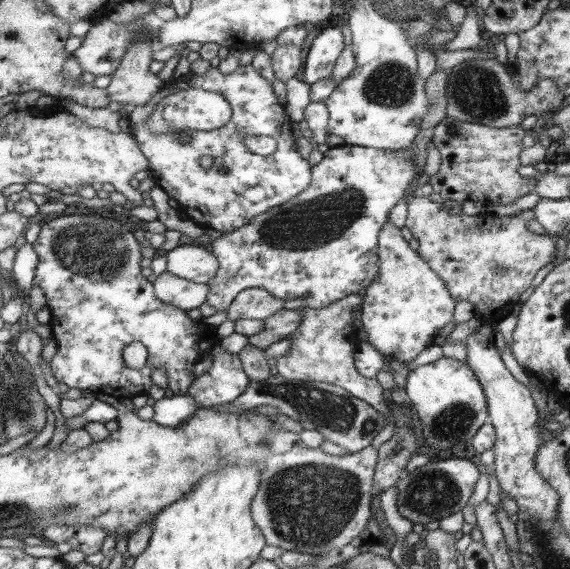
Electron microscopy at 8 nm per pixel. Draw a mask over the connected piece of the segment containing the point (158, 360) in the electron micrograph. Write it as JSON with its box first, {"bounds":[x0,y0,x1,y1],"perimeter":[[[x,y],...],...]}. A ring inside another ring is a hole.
{"bounds":[33,198,218,399],"perimeter":[[[77,198],[68,199],[68,207],[70,209],[65,209],[68,211],[68,215],[55,215],[48,218],[47,221],[41,221],[41,230],[38,235],[38,239],[35,243],[33,243],[33,249],[36,251],[36,254],[39,258],[39,263],[37,269],[35,270],[35,279],[33,280],[33,284],[44,290],[46,294],[46,306],[50,310],[50,314],[52,314],[52,319],[48,323],[49,328],[52,329],[52,335],[57,345],[57,353],[54,357],[52,357],[52,361],[50,361],[50,366],[52,373],[58,382],[62,382],[66,384],[69,388],[78,388],[80,390],[88,390],[92,393],[102,393],[117,399],[120,398],[130,398],[132,399],[138,395],[146,395],[150,387],[152,387],[153,382],[151,379],[152,371],[154,369],[162,369],[164,373],[166,373],[168,379],[168,386],[174,395],[185,395],[188,392],[188,389],[195,382],[196,377],[194,377],[194,373],[192,373],[192,367],[194,367],[194,363],[212,347],[215,349],[216,341],[218,341],[218,335],[216,331],[216,327],[210,327],[208,325],[204,325],[202,321],[198,321],[198,323],[194,323],[190,317],[188,317],[187,312],[180,310],[178,307],[173,307],[172,305],[167,305],[166,303],[161,303],[161,301],[155,295],[155,289],[152,289],[152,283],[150,281],[146,281],[144,277],[142,277],[142,273],[140,273],[140,259],[142,259],[142,255],[140,255],[140,247],[142,247],[141,243],[136,241],[136,237],[128,231],[128,227],[124,225],[124,221],[122,218],[132,218],[136,220],[135,216],[131,216],[127,209],[118,209],[118,203],[114,203],[114,206],[101,206],[94,211],[88,211],[86,205]],[[72,205],[84,205],[82,207],[82,211],[84,213],[80,213],[80,215],[74,215],[71,213]],[[132,341],[141,341],[148,350],[148,356],[146,364],[141,369],[132,369],[128,367],[122,357],[122,351],[129,343]]]}

